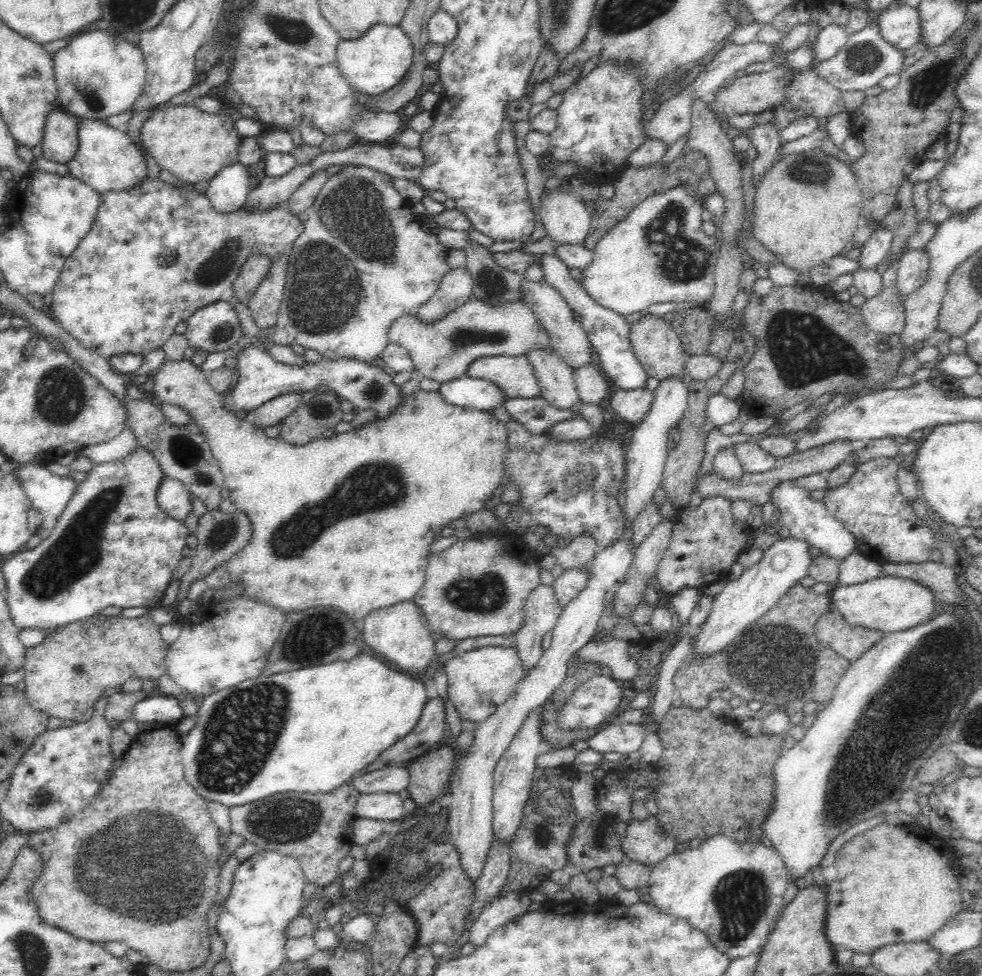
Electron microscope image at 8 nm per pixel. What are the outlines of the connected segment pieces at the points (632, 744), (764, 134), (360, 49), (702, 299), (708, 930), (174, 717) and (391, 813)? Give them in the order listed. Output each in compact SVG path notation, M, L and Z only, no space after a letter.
M616 724L590 736L586 743L588 749L598 753L620 753L624 757L635 756L647 735L644 724Z
M771 122L757 124L753 128L742 130L757 151L756 158L750 165L753 174L753 183L756 186L763 174L779 159L778 153L782 145L781 129Z
M378 23L366 30L360 38L344 40L337 46L337 67L354 91L379 95L389 91L402 80L412 62L410 39L400 26L386 26Z
M684 184L646 198L596 244L592 250L593 262L582 269L579 284L600 306L625 317L634 312L644 312L650 304L660 302L694 302L696 306L706 306L715 288L716 262L720 252L717 237L708 237L701 230L702 212L701 204Z
M723 835L712 836L695 849L669 854L650 868L647 882L652 905L676 918L682 918L702 931L708 940L730 959L744 958L763 946L783 908L789 872L784 860L767 842L739 843Z
M160 695L149 696L134 704L133 720L136 723L152 723L155 725L170 725L178 723L184 714L178 706L180 698Z
M375 792L359 795L357 817L376 821L399 820L404 817L403 800L398 793Z

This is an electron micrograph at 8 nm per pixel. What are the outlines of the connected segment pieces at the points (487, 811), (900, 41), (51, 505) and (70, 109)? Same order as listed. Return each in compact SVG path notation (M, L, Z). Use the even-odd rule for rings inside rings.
M623 534L607 547L598 549L590 566L587 568L588 582L586 588L571 600L560 613L553 628L553 639L537 665L528 671L517 690L498 706L490 719L478 723L474 730L474 746L464 758L459 756L457 768L451 776L451 804L447 808L447 838L457 848L464 872L468 878L477 880L484 868L493 833L493 772L502 759L512 739L522 727L528 714L537 707L542 707L550 696L566 680L568 661L575 652L590 642L598 628L598 622L604 612L606 593L615 590L625 579L633 560L633 552L628 549L628 539Z
M891 6L878 16L882 38L898 50L906 50L920 40L918 10L910 6Z
M28 464L20 470L16 469L15 472L16 477L22 481L32 506L43 516L37 534L42 539L48 538L78 484L69 475L57 476L46 467L42 467L42 464Z
M90 26L90 32L84 32L72 38L66 46L53 54L53 69L56 83L58 106L67 113L88 119L106 119L133 108L136 99L143 93L147 66L143 52L138 45L126 42L120 36L112 36L106 30Z

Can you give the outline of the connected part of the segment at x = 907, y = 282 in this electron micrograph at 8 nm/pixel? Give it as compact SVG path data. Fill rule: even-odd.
M910 250L901 256L897 266L897 288L901 296L907 297L920 290L930 274L930 258L926 250Z

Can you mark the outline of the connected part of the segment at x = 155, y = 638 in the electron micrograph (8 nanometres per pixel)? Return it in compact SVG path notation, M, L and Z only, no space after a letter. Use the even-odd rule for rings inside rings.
M96 613L93 617L49 630L40 644L26 649L24 654L22 667L25 670L25 694L28 703L50 717L66 718L80 723L89 720L95 702L104 691L115 691L133 677L143 682L156 683L163 674L167 674L165 658L169 649L169 644L162 640L160 627L147 614L128 618L122 614L105 616Z

